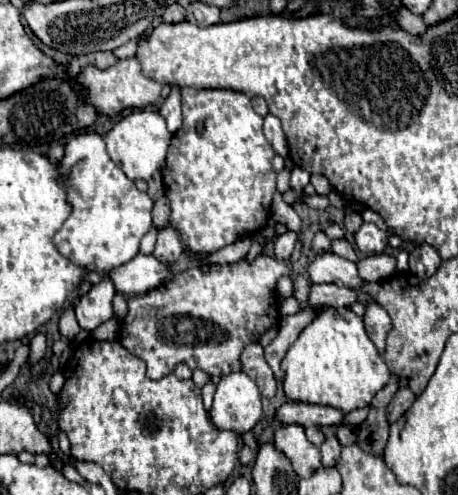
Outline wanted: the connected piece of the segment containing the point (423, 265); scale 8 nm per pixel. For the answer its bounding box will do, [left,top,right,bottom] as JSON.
[408,244,440,278]

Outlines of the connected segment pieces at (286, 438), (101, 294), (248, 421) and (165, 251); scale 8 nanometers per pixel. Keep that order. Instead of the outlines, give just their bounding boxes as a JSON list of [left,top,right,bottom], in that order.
[[274,424,322,478],[76,278,116,330],[210,372,262,434],[154,226,184,264]]

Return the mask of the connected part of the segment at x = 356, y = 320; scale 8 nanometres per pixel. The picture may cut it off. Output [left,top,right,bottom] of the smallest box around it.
[282,308,390,412]

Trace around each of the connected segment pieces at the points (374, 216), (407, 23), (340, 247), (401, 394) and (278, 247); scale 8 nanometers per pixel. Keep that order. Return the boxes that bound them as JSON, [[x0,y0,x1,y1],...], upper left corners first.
[[360,208,389,235],[396,6,426,36],[332,238,356,262],[388,386,414,424],[274,230,298,258]]

